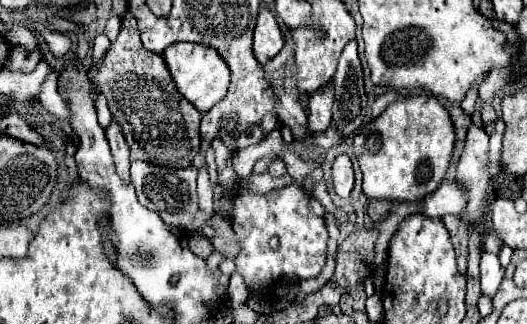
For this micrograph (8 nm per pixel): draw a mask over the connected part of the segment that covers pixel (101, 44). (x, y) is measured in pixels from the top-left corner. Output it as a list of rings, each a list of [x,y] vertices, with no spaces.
[[[102,32],[102,34],[98,34],[98,36],[94,38],[94,50],[92,50],[92,60],[94,60],[94,64],[100,62],[100,58],[104,56],[104,52],[108,50],[108,46],[110,46],[110,40],[108,40],[106,32]]]

